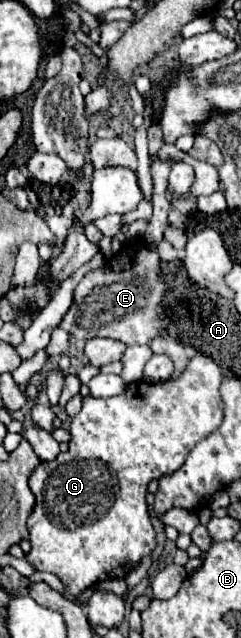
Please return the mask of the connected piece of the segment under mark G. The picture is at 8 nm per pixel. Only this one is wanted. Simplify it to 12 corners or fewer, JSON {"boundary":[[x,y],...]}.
{"boundary":[[215,360],[87,396],[29,478],[25,560],[73,596],[157,540],[147,486],[221,426]]}

